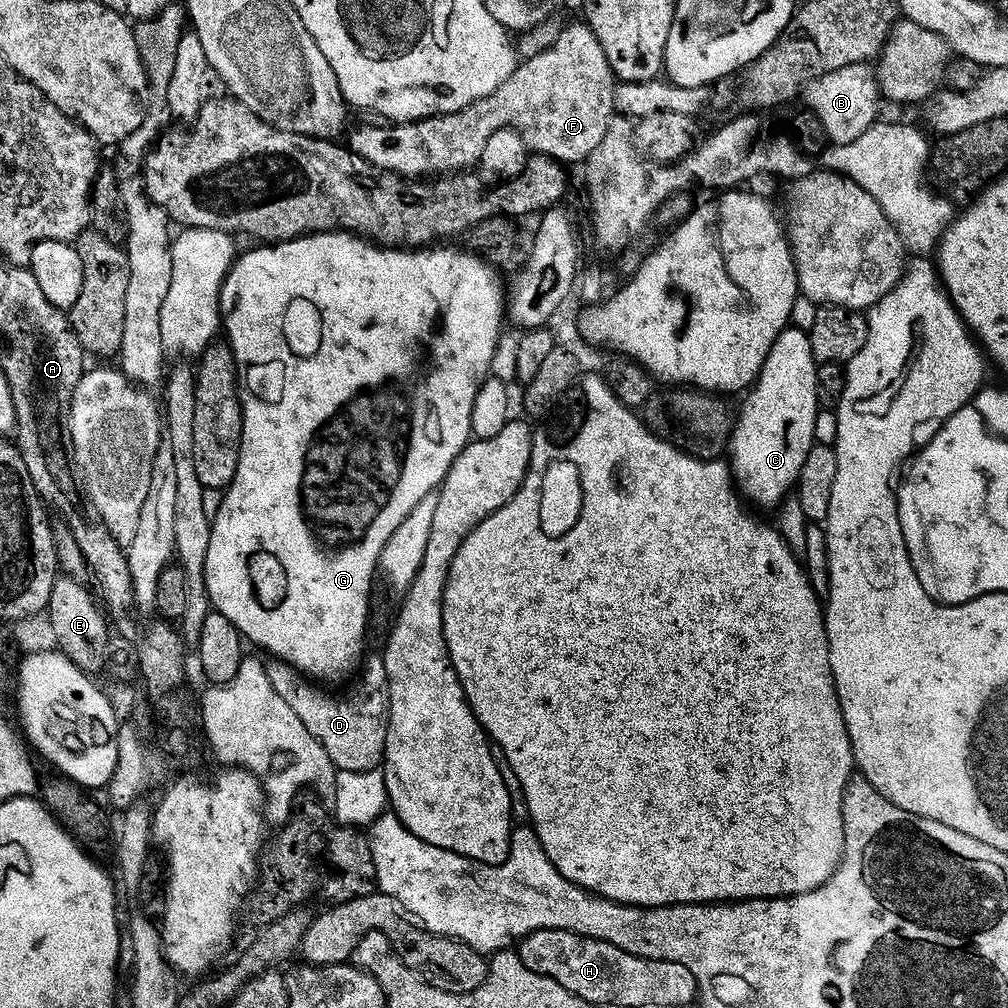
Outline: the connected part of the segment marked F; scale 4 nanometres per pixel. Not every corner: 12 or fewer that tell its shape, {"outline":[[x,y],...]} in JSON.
{"outline":[[586,22],[564,24],[486,98],[347,133],[400,176],[471,169],[499,128],[587,161],[617,79]]}

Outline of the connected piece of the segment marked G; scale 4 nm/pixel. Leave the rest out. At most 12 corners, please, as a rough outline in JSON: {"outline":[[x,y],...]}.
{"outline":[[345,230],[241,251],[204,585],[316,682],[473,435],[506,284]]}

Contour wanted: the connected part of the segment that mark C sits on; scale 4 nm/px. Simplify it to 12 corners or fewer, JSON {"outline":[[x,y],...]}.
{"outline":[[786,327],[743,397],[734,483],[775,509],[816,436],[810,338]]}

